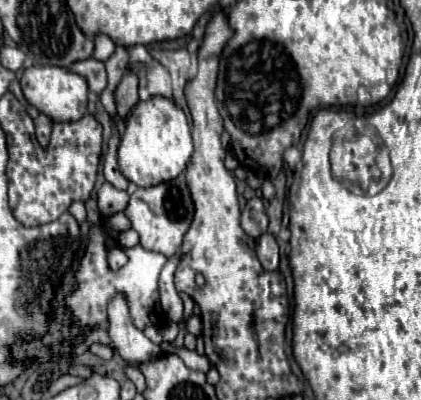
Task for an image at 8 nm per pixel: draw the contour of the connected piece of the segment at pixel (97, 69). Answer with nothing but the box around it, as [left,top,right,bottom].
[70,59,108,95]

